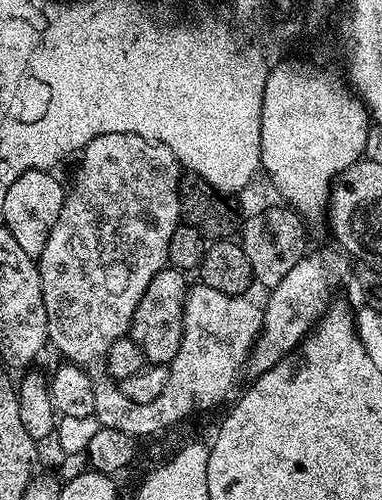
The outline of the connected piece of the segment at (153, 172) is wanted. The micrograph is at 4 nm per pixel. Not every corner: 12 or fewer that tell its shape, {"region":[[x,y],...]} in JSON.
{"region":[[104,133],[36,258],[49,344],[94,369],[120,333],[100,271],[167,266],[168,145]]}

